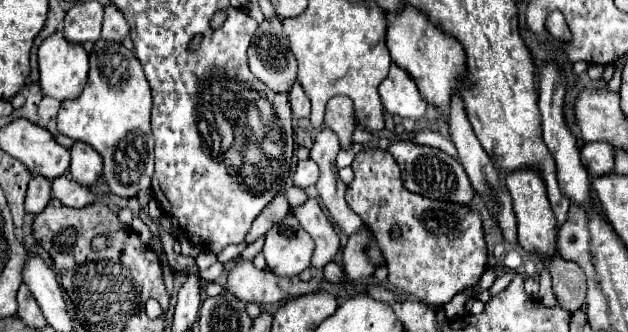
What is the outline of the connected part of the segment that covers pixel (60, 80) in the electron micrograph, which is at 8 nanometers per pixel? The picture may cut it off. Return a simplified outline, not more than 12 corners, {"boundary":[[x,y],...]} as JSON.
{"boundary":[[62,32],[38,50],[42,92],[56,100],[80,94],[88,54]]}

